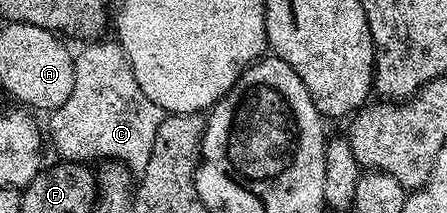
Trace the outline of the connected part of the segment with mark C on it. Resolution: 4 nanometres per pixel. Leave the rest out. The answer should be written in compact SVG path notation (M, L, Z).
M94 41L82 52L73 56L75 80L72 86L72 93L59 108L51 110L50 131L48 127L48 143L54 146L54 151L59 160L72 163L83 161L113 161L122 163L132 173L140 173L148 165L148 157L152 157L152 145L156 141L156 133L164 118L164 112L152 97L140 89L136 81L136 73L126 56L126 50L117 41L102 43Z

